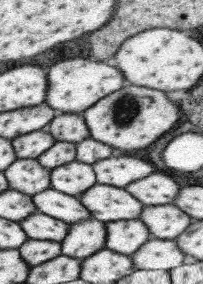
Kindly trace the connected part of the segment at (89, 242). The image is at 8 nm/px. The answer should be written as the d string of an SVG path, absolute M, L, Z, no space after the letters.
M98 220L76 222L60 242L62 254L70 258L88 258L104 246L104 224Z

